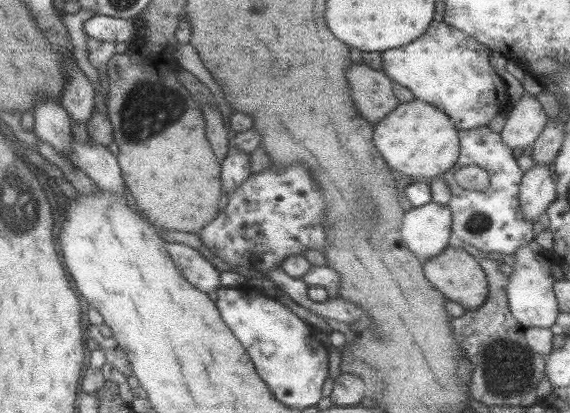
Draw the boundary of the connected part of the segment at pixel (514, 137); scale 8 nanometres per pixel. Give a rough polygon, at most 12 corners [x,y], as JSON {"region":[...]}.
{"region":[[526,94],[500,135],[512,149],[539,138],[549,115]]}

